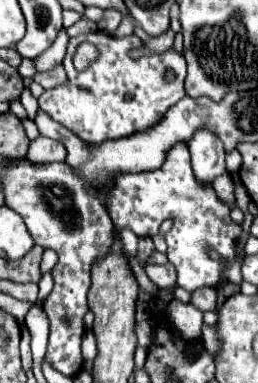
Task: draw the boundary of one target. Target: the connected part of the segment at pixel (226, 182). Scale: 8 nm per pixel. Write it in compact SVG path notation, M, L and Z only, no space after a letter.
M227 172L223 173L221 176L216 178L213 181L212 186L215 192L217 192L217 195L219 196L219 198L223 200L223 202L225 202L226 204L229 204L229 207L231 209L236 207L234 183L232 178Z

